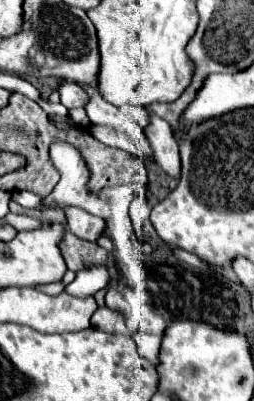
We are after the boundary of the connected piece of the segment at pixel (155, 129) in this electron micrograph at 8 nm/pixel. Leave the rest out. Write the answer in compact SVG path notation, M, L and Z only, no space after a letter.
M151 113L151 125L145 129L145 133L153 147L155 161L159 163L159 167L165 169L165 173L169 177L179 177L179 173L181 173L179 147L177 147L177 141L175 141L173 131L167 125L167 121L163 121Z

